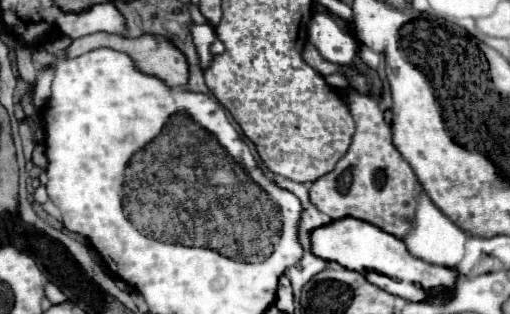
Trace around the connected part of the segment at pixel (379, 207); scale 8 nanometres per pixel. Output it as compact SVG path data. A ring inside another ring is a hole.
M351 88L343 90L343 100L349 106L349 112L355 120L355 134L351 140L351 148L329 174L317 178L311 184L309 200L319 212L331 218L343 218L343 216L361 218L397 238L405 238L415 220L415 208L417 208L417 196L419 196L417 176L391 144L391 128L385 122L384 113L379 108L379 104L371 96L365 96ZM349 166L353 166L351 168L353 182L349 186L349 192L341 194L337 190L337 178Z

